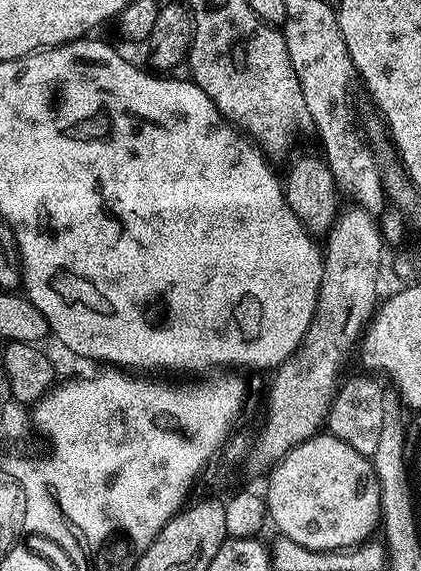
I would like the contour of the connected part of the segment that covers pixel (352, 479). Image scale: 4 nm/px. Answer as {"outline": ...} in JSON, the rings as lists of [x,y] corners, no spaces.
{"outline":[[[319,433],[308,441],[296,445],[273,467],[265,482],[266,481],[264,498],[269,522],[271,524],[274,522],[275,525],[279,527],[277,530],[281,532],[281,534],[288,536],[292,541],[296,541],[296,545],[304,545],[313,551],[345,551],[367,542],[367,540],[373,536],[370,534],[372,534],[373,531],[377,532],[379,530],[380,520],[382,518],[382,506],[380,505],[380,485],[378,484],[378,478],[374,472],[374,464],[367,456],[356,453],[356,449],[352,449],[352,445],[344,445],[344,441],[340,441],[332,434]]]}

